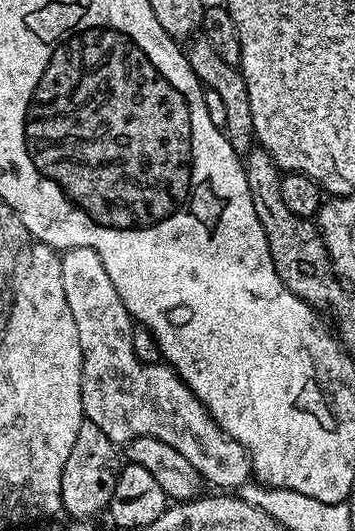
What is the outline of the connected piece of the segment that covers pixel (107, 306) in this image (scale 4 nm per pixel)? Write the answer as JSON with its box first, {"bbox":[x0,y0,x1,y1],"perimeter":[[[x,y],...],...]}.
{"bbox":[61,245,252,489],"perimeter":[[[81,245],[67,250],[61,256],[64,297],[68,297],[68,309],[72,309],[72,321],[76,321],[76,333],[82,350],[82,414],[103,431],[115,445],[129,445],[135,439],[158,439],[170,445],[176,453],[183,454],[195,466],[207,484],[241,489],[252,479],[250,452],[239,439],[233,439],[210,416],[205,405],[182,382],[182,376],[165,362],[142,363],[133,351],[133,326],[129,309],[124,305],[112,277],[99,257],[90,247]]]}

